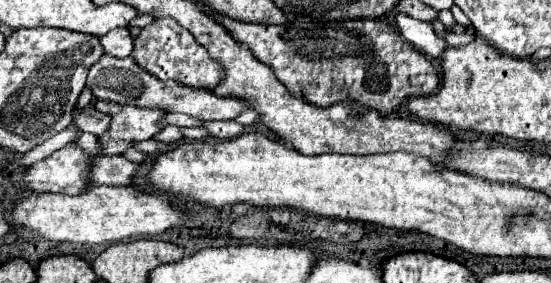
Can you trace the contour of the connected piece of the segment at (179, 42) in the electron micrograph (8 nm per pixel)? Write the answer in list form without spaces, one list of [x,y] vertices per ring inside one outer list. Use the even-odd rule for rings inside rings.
[[[156,18],[154,24],[142,28],[134,38],[134,50],[130,56],[140,68],[150,72],[158,80],[174,80],[196,90],[210,92],[224,78],[224,68],[216,60],[212,60],[206,48],[196,44],[196,38],[172,18]]]

